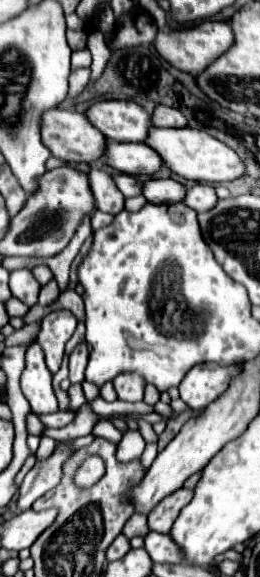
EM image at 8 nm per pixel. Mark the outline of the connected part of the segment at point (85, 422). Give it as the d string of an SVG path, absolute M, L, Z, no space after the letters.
M85 404L79 412L77 412L77 418L67 424L65 428L59 428L59 430L47 430L45 434L51 436L53 440L57 442L63 442L63 440L69 440L69 438L75 438L75 436L85 436L85 434L91 434L93 426L99 422L99 416L95 416L89 406Z

